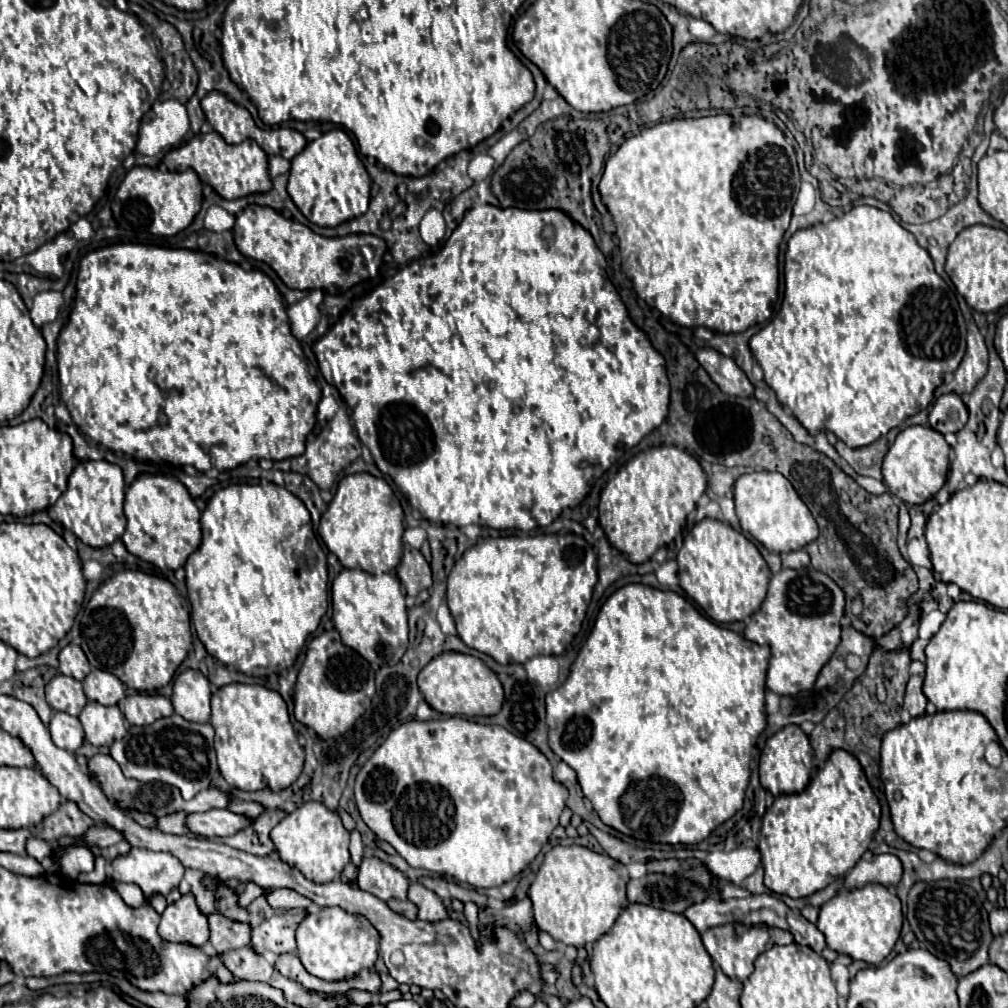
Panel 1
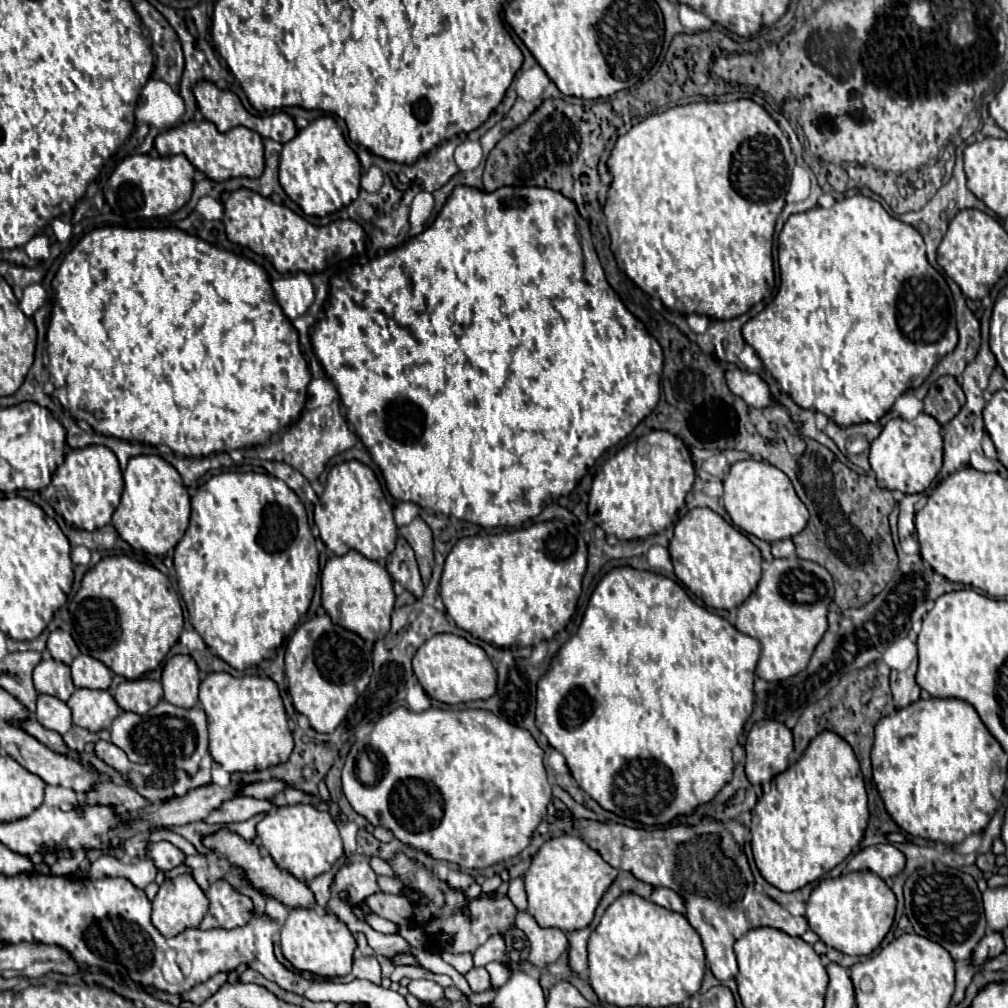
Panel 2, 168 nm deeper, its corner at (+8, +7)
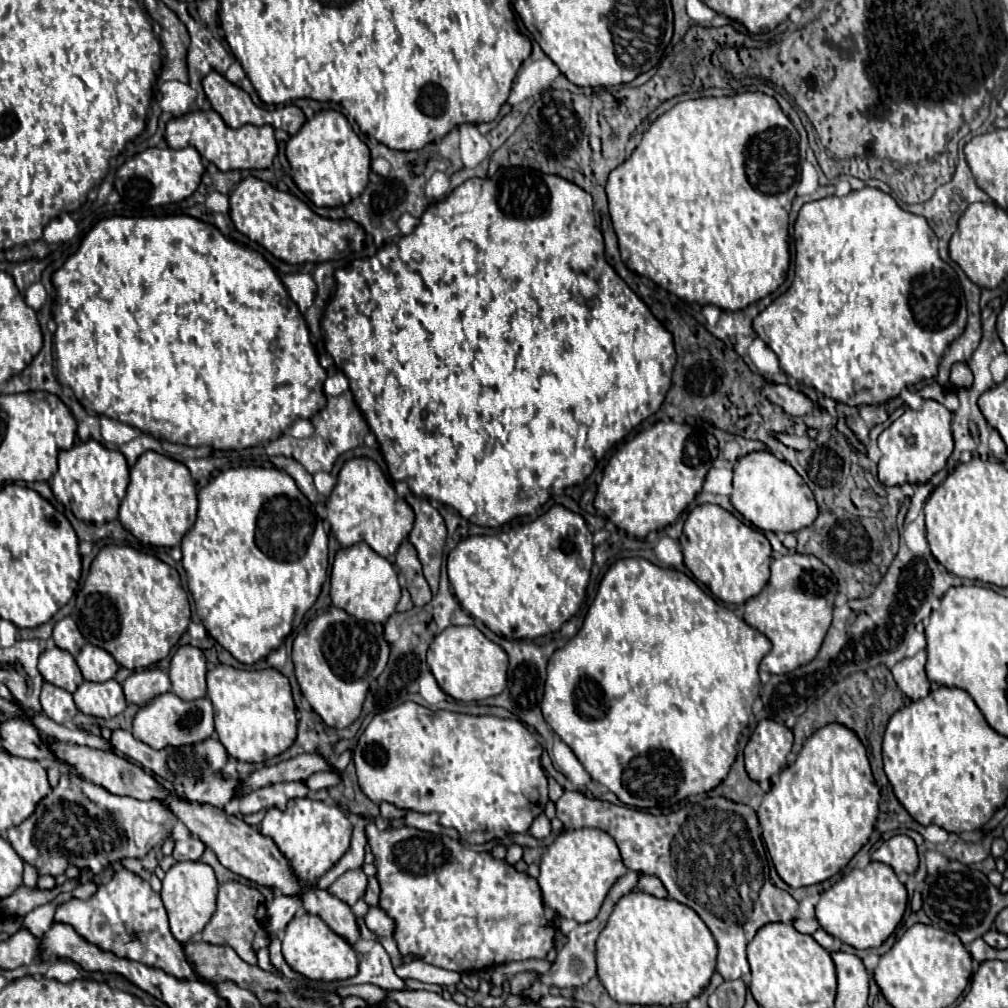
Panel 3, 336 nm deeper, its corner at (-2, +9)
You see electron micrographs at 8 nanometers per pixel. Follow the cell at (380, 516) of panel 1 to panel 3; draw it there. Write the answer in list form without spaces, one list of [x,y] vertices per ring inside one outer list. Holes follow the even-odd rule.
[[[357,457],[347,461],[339,471],[339,481],[327,501],[327,521],[343,547],[365,541],[381,557],[391,557],[413,529],[415,513],[409,503],[395,493],[393,485],[373,459]]]

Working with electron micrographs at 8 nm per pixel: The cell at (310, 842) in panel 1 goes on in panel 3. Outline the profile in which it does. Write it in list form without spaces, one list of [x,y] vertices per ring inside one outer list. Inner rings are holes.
[[[291,799],[285,811],[271,807],[261,821],[261,835],[267,835],[275,841],[279,851],[289,861],[291,871],[303,883],[313,883],[325,875],[349,849],[351,841],[351,821],[339,805],[327,805],[317,799]]]

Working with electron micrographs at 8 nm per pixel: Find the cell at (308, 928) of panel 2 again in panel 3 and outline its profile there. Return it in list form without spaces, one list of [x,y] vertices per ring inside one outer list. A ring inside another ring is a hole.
[[[301,913],[291,919],[283,937],[283,957],[287,965],[311,981],[341,981],[357,975],[357,953],[355,949],[333,933],[325,921],[311,913]]]

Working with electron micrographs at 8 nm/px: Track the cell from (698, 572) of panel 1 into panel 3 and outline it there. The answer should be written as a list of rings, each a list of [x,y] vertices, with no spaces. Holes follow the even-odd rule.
[[[711,503],[693,507],[685,519],[683,533],[687,537],[687,545],[683,547],[687,569],[697,581],[707,585],[717,599],[741,605],[753,595],[759,595],[769,581],[771,545],[767,537],[759,529],[741,523],[723,507]]]

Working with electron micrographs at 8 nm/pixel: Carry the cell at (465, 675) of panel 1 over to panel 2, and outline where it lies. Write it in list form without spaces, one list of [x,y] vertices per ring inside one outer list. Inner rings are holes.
[[[449,633],[435,635],[417,649],[413,657],[413,673],[431,699],[447,705],[489,699],[497,690],[497,672],[485,651],[479,645]]]

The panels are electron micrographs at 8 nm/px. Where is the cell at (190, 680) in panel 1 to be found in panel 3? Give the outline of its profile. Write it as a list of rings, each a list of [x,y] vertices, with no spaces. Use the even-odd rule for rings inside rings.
[[[193,645],[179,647],[171,657],[171,667],[169,667],[171,691],[185,701],[205,697],[207,693],[205,673],[207,669],[203,651]]]

